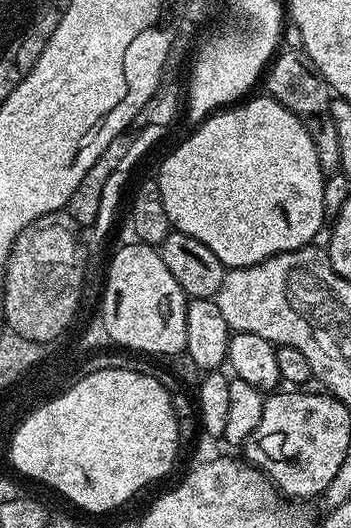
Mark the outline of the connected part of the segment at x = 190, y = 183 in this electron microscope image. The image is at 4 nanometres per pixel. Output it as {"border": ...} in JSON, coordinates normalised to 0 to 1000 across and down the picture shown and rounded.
{"border":[[[761,180],[726,184],[707,188],[721,188],[721,191],[698,189],[670,203],[650,203],[584,222],[550,242],[558,246],[459,309],[456,330],[450,330],[462,384],[473,392],[481,428],[499,439],[527,441],[564,453],[564,460],[587,460],[587,468],[598,468],[598,475],[610,475],[610,483],[621,483],[627,496],[650,509],[732,502],[795,479],[835,479],[838,473],[858,472],[866,464],[892,462],[903,455],[897,449],[909,445],[912,432],[923,426],[923,411],[929,413],[917,377],[929,330],[906,309],[906,286],[895,286],[895,263],[883,263],[883,248],[872,248],[860,225],[849,225],[849,218],[838,218],[815,203],[803,203],[803,195],[792,195]]]}

